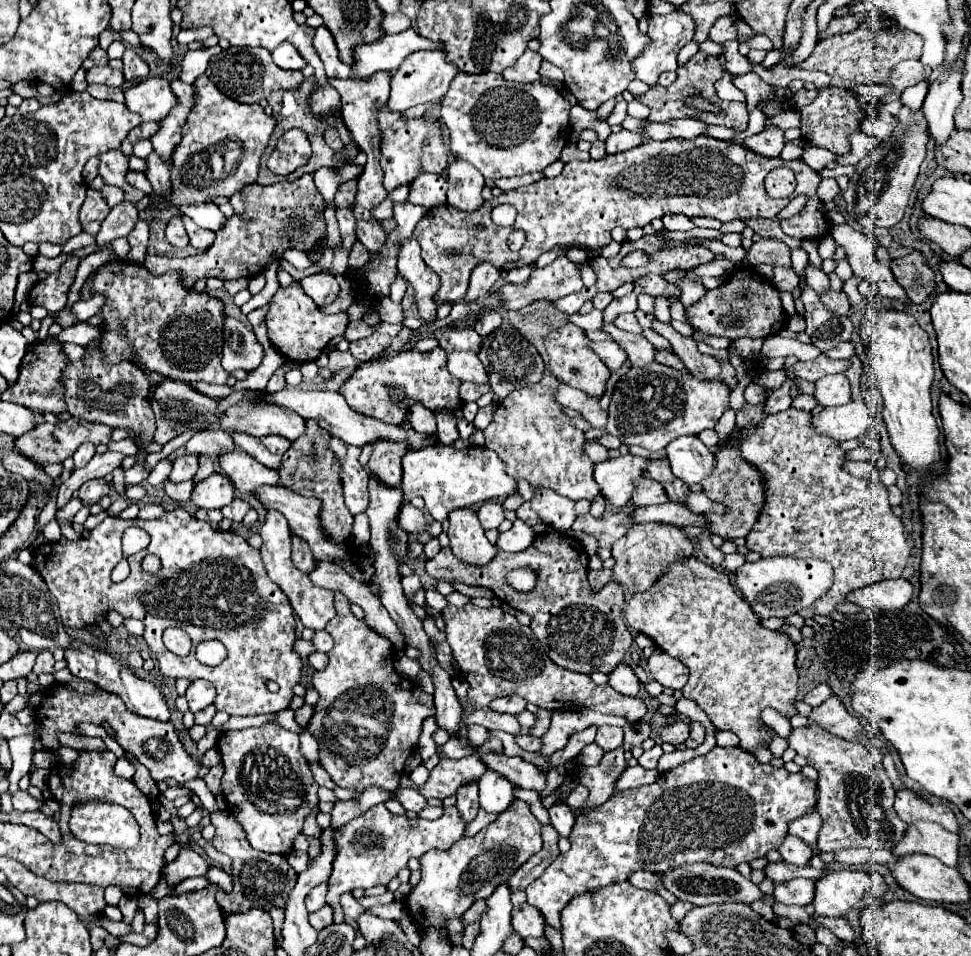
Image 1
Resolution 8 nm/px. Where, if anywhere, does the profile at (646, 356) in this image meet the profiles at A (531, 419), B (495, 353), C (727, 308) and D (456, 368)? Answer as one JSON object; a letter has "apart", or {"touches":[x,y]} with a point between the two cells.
{"A":"apart","B":"apart","C":"apart","D":"apart"}

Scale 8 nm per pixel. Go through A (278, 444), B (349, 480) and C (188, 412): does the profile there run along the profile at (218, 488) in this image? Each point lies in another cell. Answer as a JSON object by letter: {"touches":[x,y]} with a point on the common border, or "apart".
{"A":"apart","B":"apart","C":"apart"}

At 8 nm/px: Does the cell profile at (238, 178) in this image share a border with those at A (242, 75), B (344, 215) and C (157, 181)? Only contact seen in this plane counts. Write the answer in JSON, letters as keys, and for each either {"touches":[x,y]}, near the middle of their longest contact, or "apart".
{"A":{"touches":[225,94]},"B":"apart","C":{"touches":[170,180]}}

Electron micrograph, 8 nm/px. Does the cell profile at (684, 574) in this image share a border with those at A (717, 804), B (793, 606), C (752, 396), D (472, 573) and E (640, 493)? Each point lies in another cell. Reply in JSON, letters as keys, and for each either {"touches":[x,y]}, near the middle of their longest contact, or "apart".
{"A":{"touches":[745,749]},"B":{"touches":[747,602]},"C":"apart","D":{"touches":[625,620]},"E":"apart"}

